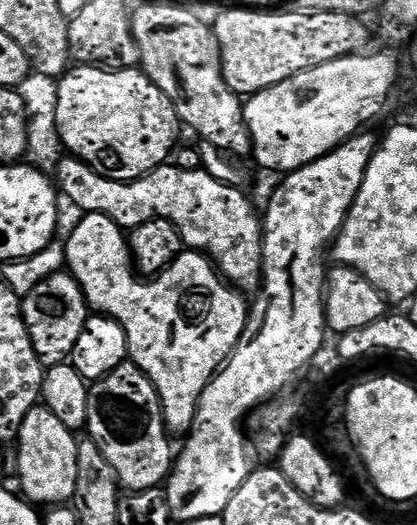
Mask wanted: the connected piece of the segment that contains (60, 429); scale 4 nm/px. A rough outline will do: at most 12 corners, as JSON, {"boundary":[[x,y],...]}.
{"boundary":[[52,411],[24,415],[18,481],[25,500],[74,500],[75,430]]}

